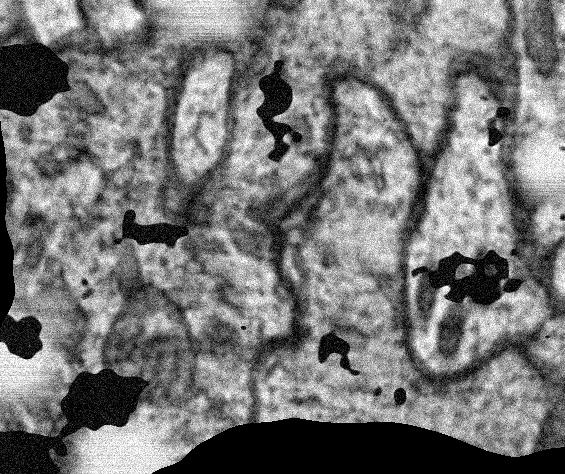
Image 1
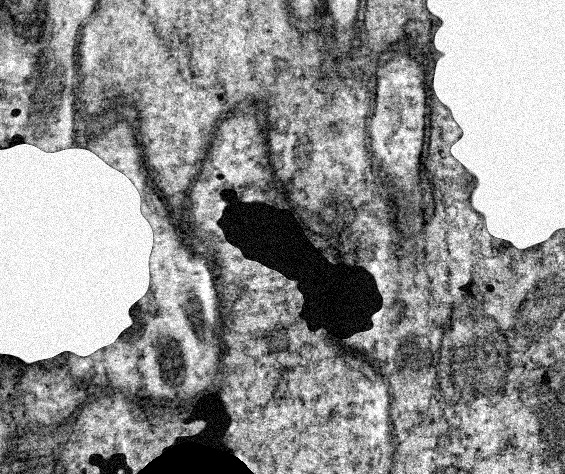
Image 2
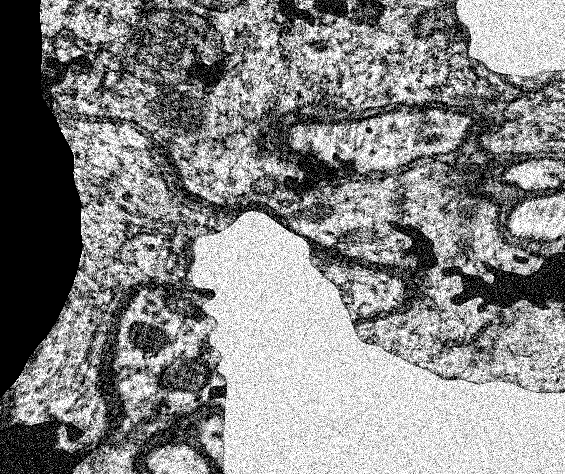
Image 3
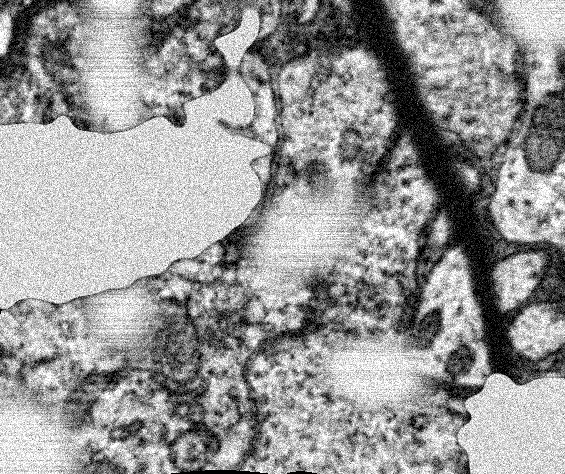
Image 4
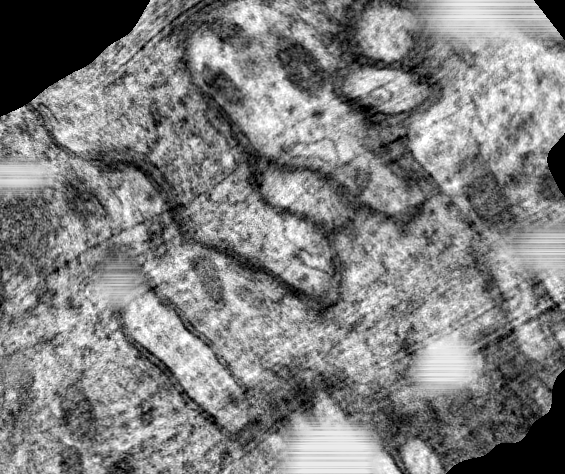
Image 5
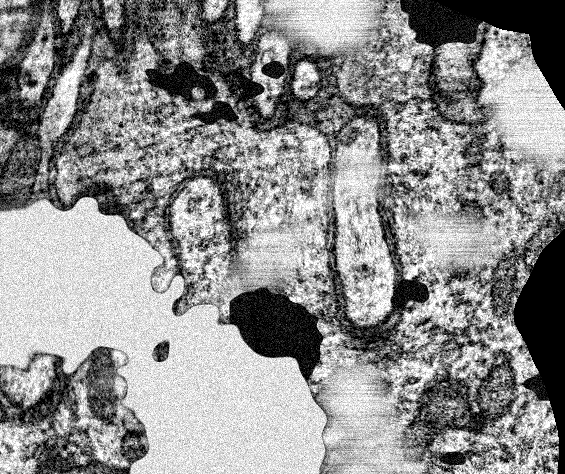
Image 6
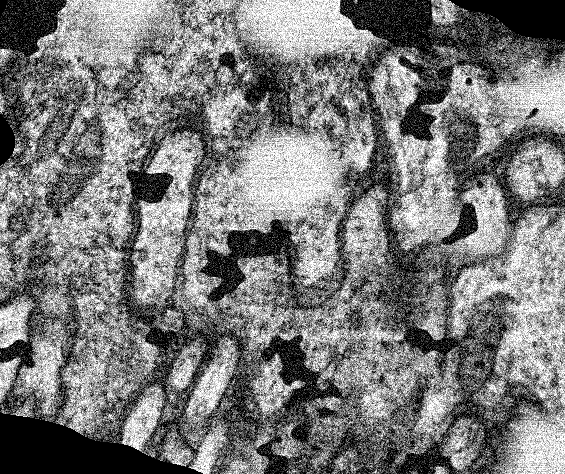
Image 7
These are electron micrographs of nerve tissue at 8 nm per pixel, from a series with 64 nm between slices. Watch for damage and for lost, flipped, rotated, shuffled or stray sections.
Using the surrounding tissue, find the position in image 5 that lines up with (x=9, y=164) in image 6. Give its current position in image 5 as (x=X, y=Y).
(x=494, y=188)

